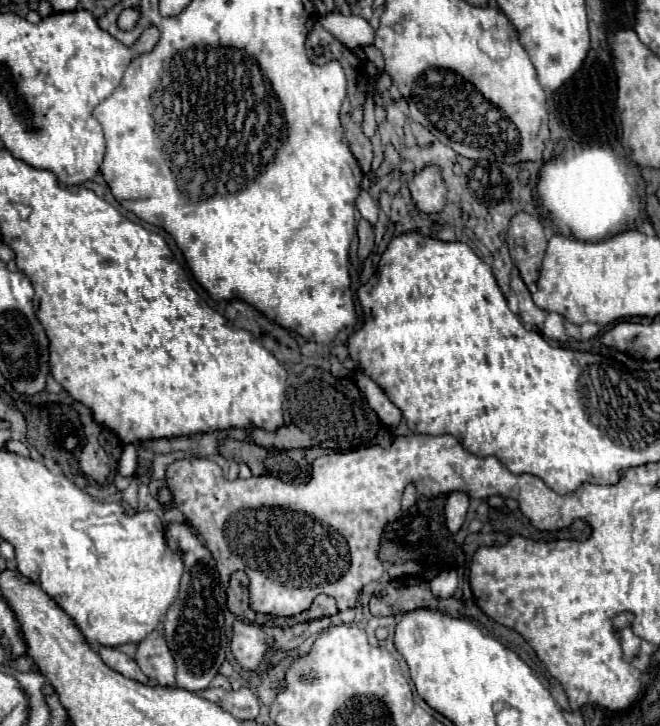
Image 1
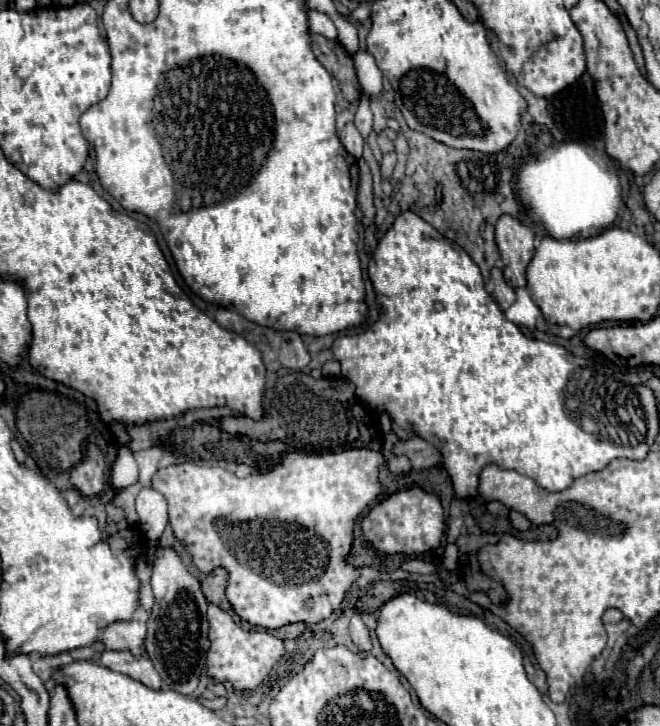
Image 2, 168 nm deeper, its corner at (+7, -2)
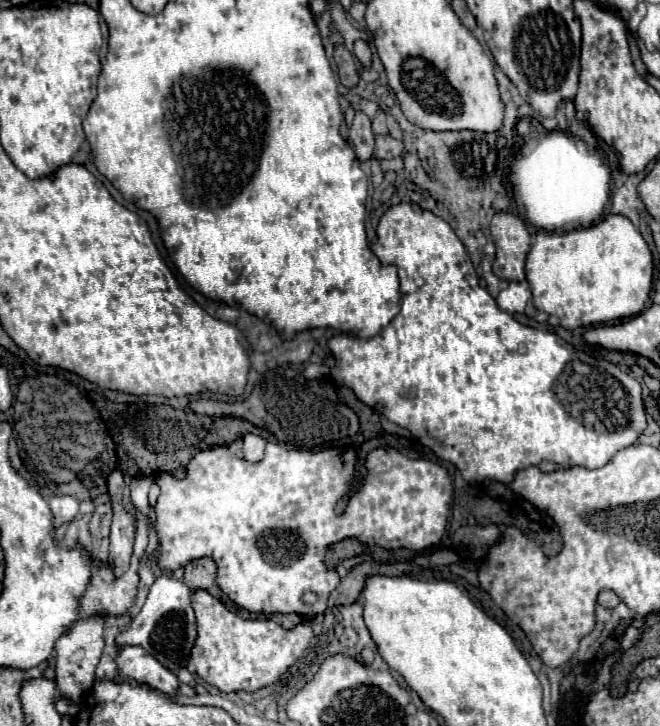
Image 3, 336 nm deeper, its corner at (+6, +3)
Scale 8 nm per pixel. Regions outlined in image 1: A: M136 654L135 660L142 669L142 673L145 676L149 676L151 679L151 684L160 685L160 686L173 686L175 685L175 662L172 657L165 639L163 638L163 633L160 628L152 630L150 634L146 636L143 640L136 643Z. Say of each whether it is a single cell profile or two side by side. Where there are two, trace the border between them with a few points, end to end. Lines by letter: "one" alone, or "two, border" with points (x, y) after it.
A: one

